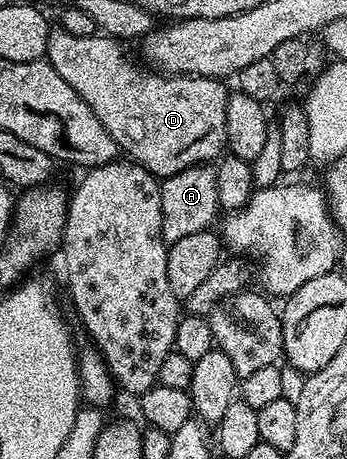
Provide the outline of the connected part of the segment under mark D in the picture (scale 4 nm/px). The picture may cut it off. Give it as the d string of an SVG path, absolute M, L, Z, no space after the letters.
M57 26L50 31L45 56L51 67L59 70L59 78L63 78L63 82L67 82L67 86L71 86L71 90L75 90L75 94L79 94L79 98L83 98L83 102L87 102L87 106L91 106L95 118L99 118L99 122L107 130L107 134L111 134L111 138L117 144L118 149L134 164L143 165L152 176L164 178L171 174L179 174L179 170L193 168L196 164L209 164L216 161L227 148L225 131L227 130L227 102L229 101L230 93L228 91L225 92L224 86L221 85L224 83L220 79L211 76L175 76L150 70L144 63L138 62L136 64L125 53L124 47L126 45L120 39L113 39L113 37L108 35L98 34L87 38L75 38L75 34L67 34L61 27Z

